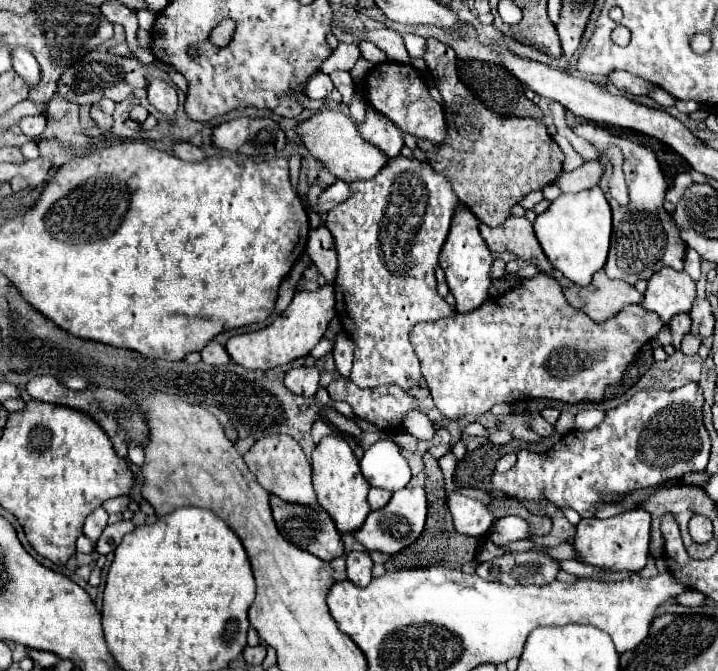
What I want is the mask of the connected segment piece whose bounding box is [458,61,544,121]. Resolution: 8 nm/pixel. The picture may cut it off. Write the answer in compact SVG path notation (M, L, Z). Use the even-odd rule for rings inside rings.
M458 61L458 77L460 81L492 111L496 111L500 117L530 117L530 119L544 119L544 113L538 105L534 105L530 99L524 95L524 85L504 67L486 63L486 61Z

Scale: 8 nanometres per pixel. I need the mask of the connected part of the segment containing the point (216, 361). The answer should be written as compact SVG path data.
M216 341L206 343L206 347L200 351L200 355L202 355L202 361L210 363L210 365L224 365L230 361L230 355L226 353L226 349Z

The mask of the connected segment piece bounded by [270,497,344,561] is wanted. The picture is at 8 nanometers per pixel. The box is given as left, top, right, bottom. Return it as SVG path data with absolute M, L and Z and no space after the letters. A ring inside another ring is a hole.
M270 497L270 505L272 505L272 513L274 513L274 521L280 529L280 533L296 547L320 557L322 561L332 561L334 557L344 555L344 545L340 539L340 533L334 527L334 521L330 519L328 513L324 511L312 511L310 507L304 505L292 505L286 501L280 501L278 497Z

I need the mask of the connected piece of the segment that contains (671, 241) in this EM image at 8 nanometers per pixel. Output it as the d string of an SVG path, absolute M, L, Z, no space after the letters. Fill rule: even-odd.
M614 137L612 143L616 143L624 155L624 177L628 185L630 203L626 207L620 207L614 199L610 199L614 229L612 229L610 255L604 265L604 271L612 279L620 279L630 285L634 285L640 279L648 281L656 271L664 267L682 271L684 253L688 247L680 239L680 229L676 227L676 223L672 223L672 215L664 209L664 195L668 191L668 183L654 151L648 149L646 145L620 137Z

